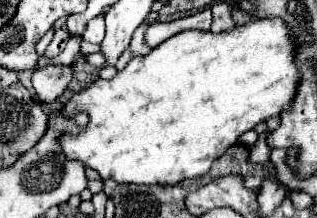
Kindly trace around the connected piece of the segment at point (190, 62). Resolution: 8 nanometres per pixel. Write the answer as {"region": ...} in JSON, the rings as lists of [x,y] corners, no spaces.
{"region":[[[264,18],[264,20],[250,20],[248,24],[236,26],[230,32],[222,32],[222,34],[212,34],[212,32],[198,32],[198,30],[186,30],[184,34],[176,34],[174,38],[162,42],[158,48],[154,48],[150,54],[142,56],[142,58],[134,58],[128,62],[128,66],[124,70],[120,70],[114,78],[104,80],[104,78],[96,78],[92,82],[88,82],[82,90],[74,92],[70,96],[68,102],[62,104],[60,114],[64,118],[72,118],[76,114],[86,114],[88,116],[88,124],[86,130],[78,132],[78,134],[62,134],[60,136],[60,146],[62,152],[66,154],[68,160],[80,160],[84,166],[96,170],[100,174],[102,180],[112,178],[114,182],[132,182],[132,184],[178,184],[182,180],[188,178],[198,178],[204,176],[212,162],[218,160],[230,146],[234,146],[238,142],[238,138],[252,130],[256,124],[264,122],[270,116],[278,116],[282,114],[282,110],[290,108],[290,102],[296,94],[298,88],[298,78],[300,74],[294,68],[294,40],[290,38],[290,28],[280,20],[280,18]]]}

